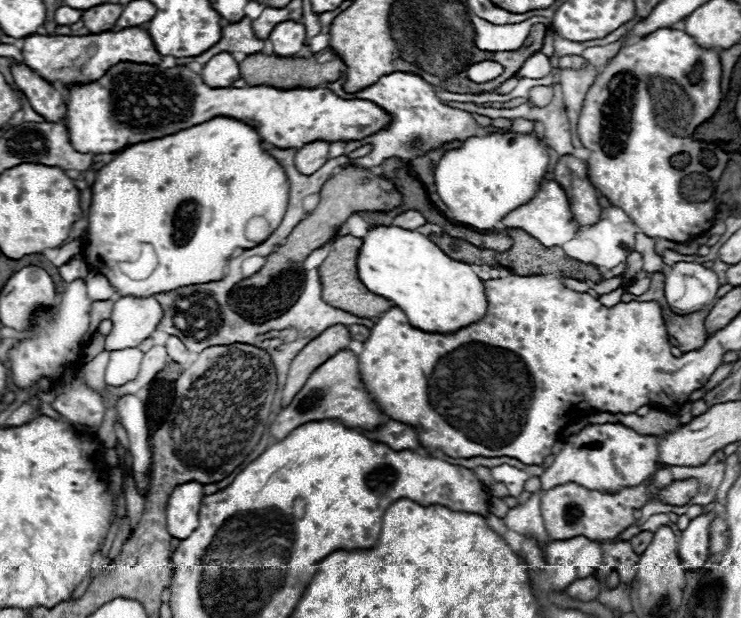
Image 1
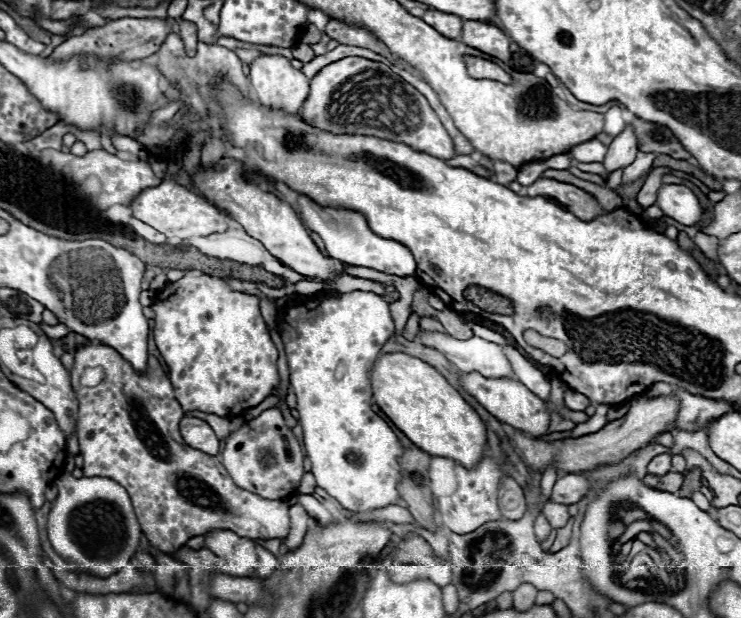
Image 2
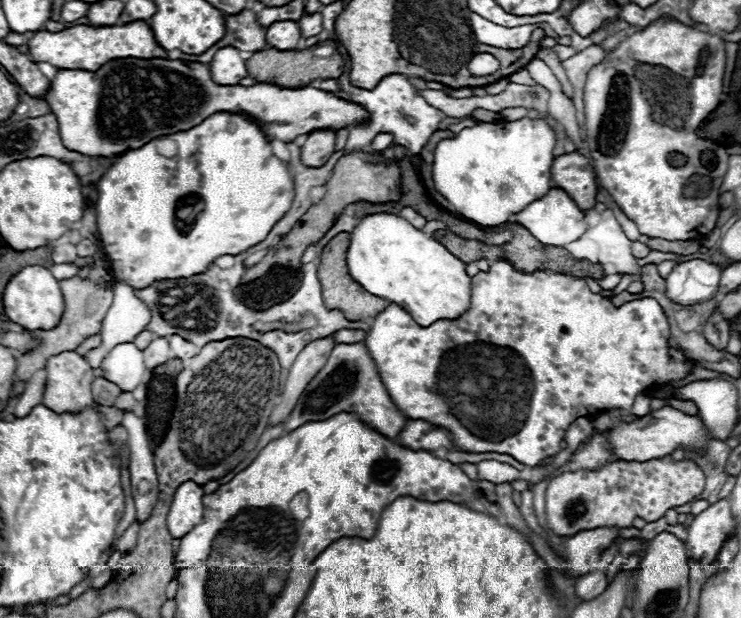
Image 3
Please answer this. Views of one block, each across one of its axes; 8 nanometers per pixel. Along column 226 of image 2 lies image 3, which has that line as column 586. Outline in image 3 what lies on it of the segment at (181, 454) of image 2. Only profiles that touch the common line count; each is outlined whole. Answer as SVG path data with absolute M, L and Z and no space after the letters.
M670 458L650 460L650 462L636 462L636 460L616 460L604 466L598 472L566 472L554 478L546 488L546 520L548 528L558 536L574 536L582 530L594 528L628 528L636 516L644 518L646 522L654 522L664 516L666 510L674 506L684 506L692 502L704 490L704 472L692 460L672 462Z

